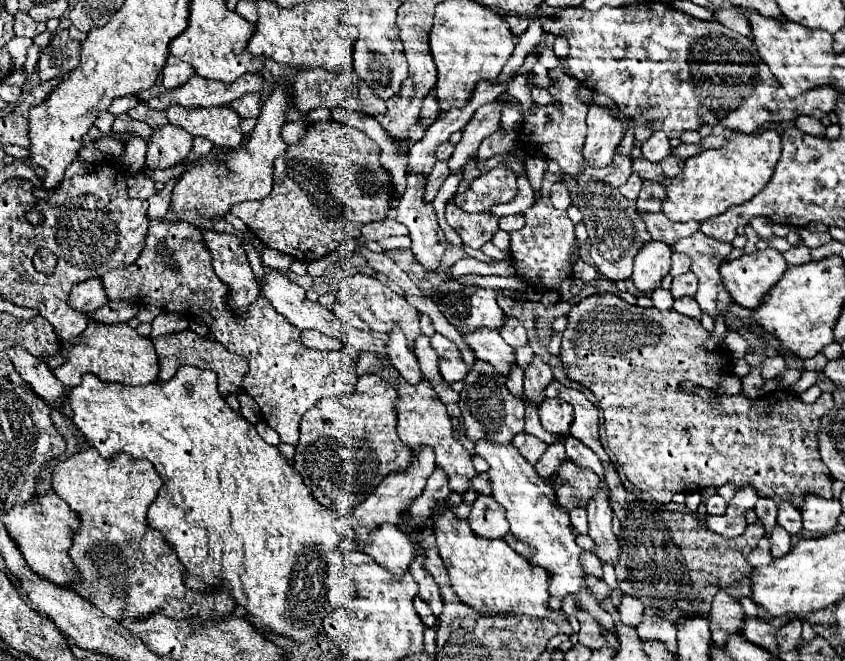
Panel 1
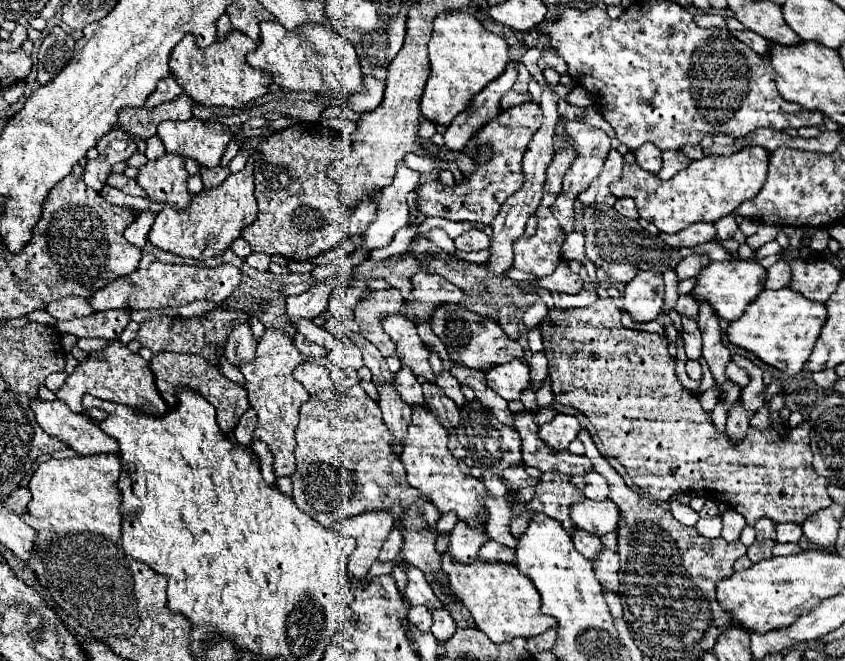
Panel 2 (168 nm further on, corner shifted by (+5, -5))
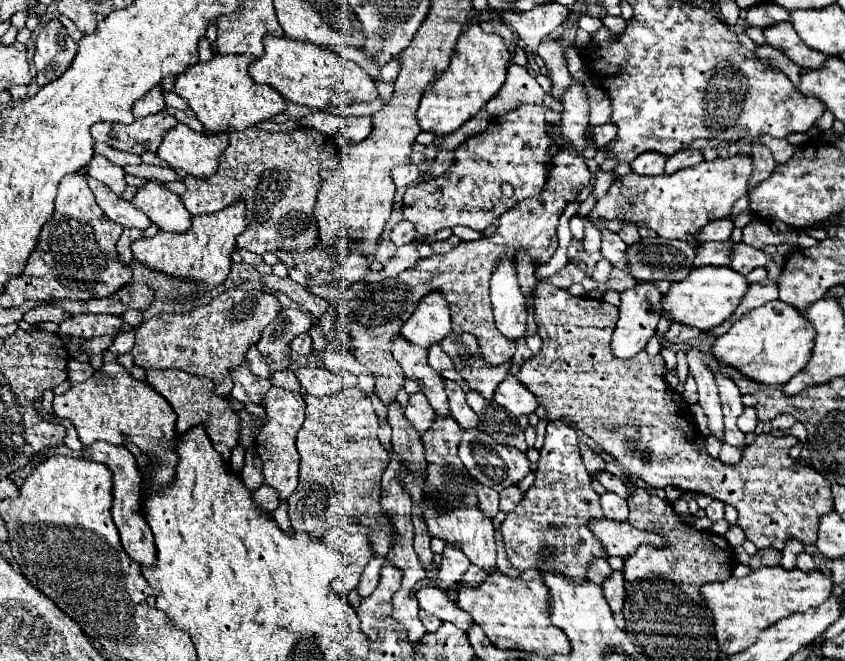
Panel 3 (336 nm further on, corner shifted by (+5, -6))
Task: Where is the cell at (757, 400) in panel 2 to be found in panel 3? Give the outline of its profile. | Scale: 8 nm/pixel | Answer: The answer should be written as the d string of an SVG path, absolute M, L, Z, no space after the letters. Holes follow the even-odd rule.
M745 408L745 412L739 416L737 420L739 424L739 430L741 432L755 432L755 426L757 426L757 414L755 414L755 408Z

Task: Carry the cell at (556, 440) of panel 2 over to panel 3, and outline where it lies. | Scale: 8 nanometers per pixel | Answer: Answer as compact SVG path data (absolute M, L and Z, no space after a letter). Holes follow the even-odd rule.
M563 420L547 422L545 446L541 450L535 482L519 506L509 512L501 524L507 558L519 572L535 568L535 556L539 556L543 548L551 548L551 556L555 556L547 568L563 572L563 576L575 582L585 578L593 558L609 558L603 544L599 544L589 530L591 520L603 518L603 510L599 508L599 494L591 488L593 478L585 470L577 442L575 428L567 426Z

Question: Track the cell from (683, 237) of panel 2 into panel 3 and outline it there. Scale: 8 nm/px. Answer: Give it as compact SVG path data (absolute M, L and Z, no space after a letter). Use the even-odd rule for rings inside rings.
M721 218L721 220L711 220L707 226L703 226L697 232L697 242L711 242L711 240L729 240L733 232L733 220L731 218Z

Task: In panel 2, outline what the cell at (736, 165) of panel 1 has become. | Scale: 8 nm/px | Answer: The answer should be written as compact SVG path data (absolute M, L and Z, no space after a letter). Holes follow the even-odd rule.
M745 147L729 157L705 155L703 159L691 161L687 169L666 181L643 170L637 163L625 163L621 179L611 185L611 193L615 197L633 197L641 219L655 223L659 231L677 233L697 221L715 223L735 211L743 201L753 199L767 179L767 167L769 153L763 147Z

